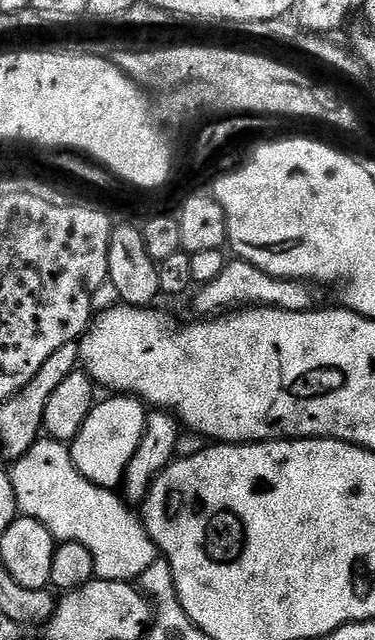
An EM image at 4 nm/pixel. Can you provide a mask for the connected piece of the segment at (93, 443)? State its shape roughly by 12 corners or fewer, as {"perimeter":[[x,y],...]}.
{"perimeter":[[134,397],[96,402],[69,446],[98,487],[118,488]]}

